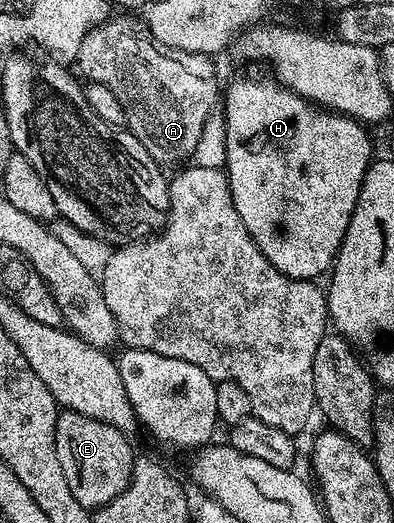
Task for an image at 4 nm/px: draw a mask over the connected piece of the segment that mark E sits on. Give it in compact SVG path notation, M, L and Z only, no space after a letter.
M60 410L55 426L57 461L61 461L61 473L65 473L69 490L83 507L104 507L131 484L136 452L131 451L131 443L127 439L130 438L124 432L113 425L105 425L105 421L85 417L85 413Z

